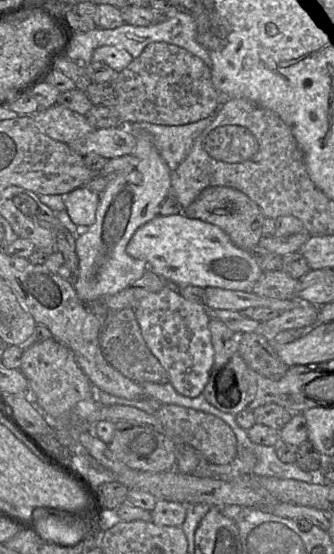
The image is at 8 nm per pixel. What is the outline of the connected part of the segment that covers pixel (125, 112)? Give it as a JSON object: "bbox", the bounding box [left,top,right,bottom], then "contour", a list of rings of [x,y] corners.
{"bbox":[112,42,220,126],"contour":[[[165,42],[147,45],[142,53],[118,72],[112,82],[116,94],[114,109],[121,122],[148,122],[181,126],[214,114],[220,93],[214,88],[209,68],[188,51]]]}

